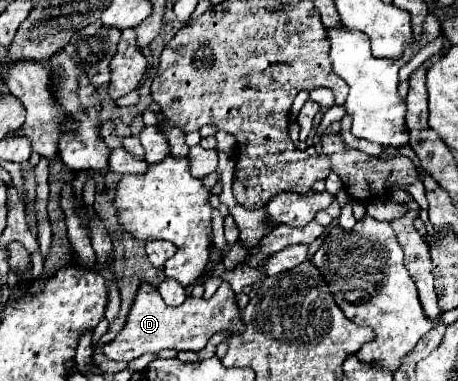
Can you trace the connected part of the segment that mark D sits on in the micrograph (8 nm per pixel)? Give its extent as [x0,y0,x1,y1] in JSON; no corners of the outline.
[103,281,245,363]

